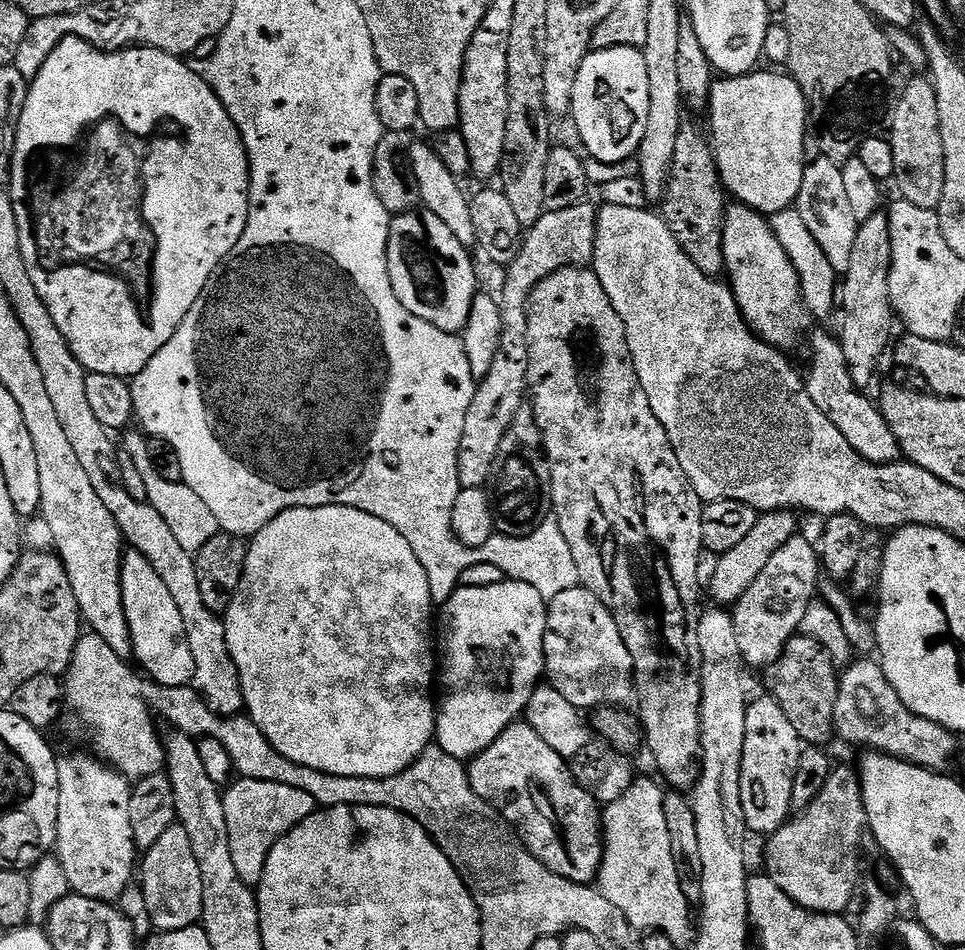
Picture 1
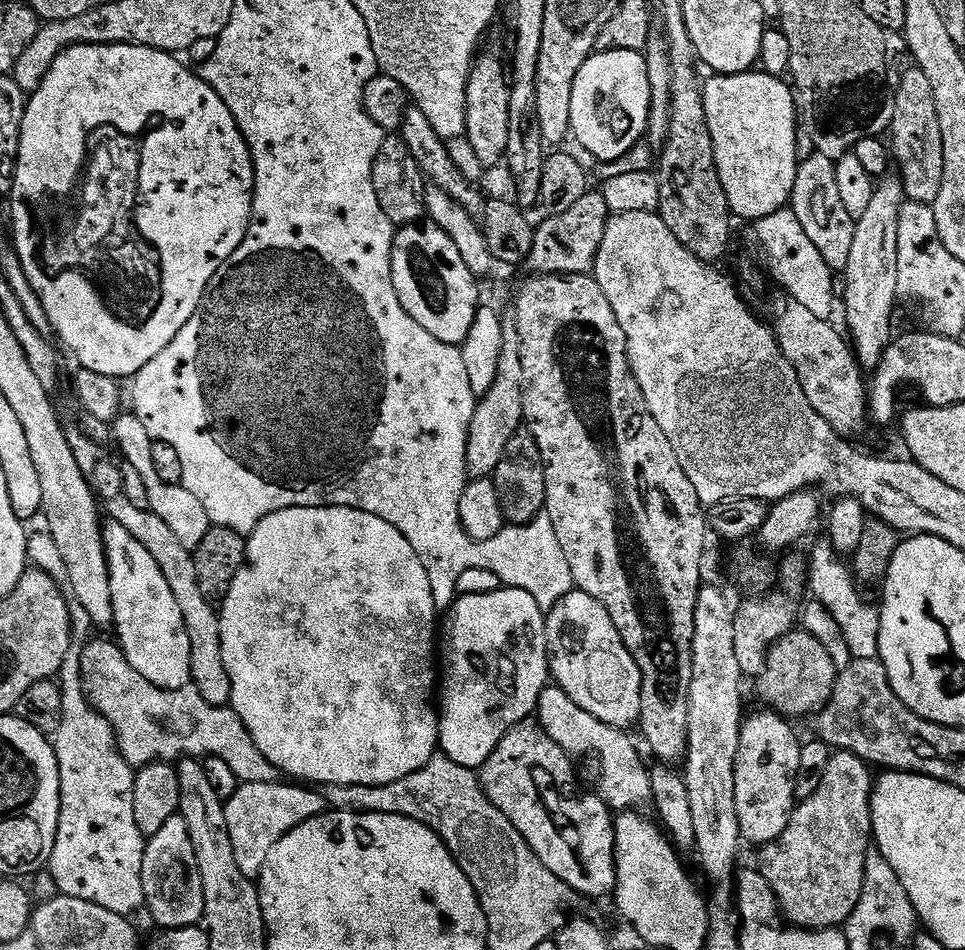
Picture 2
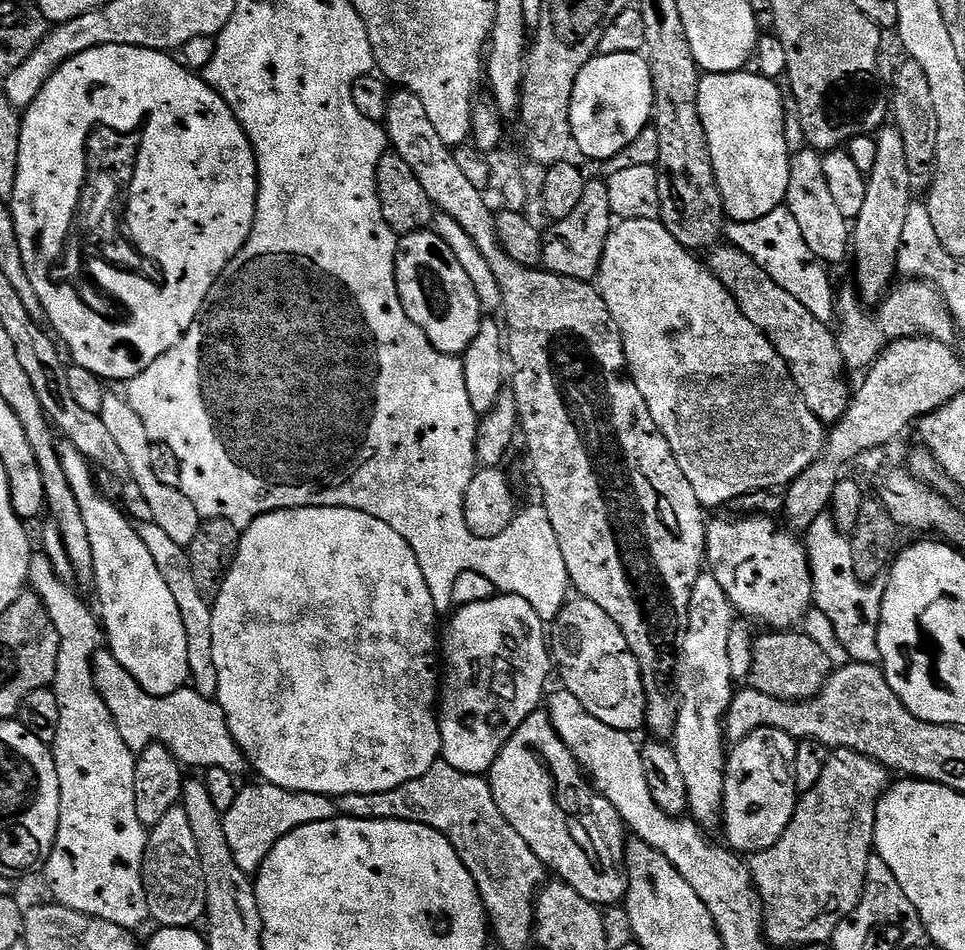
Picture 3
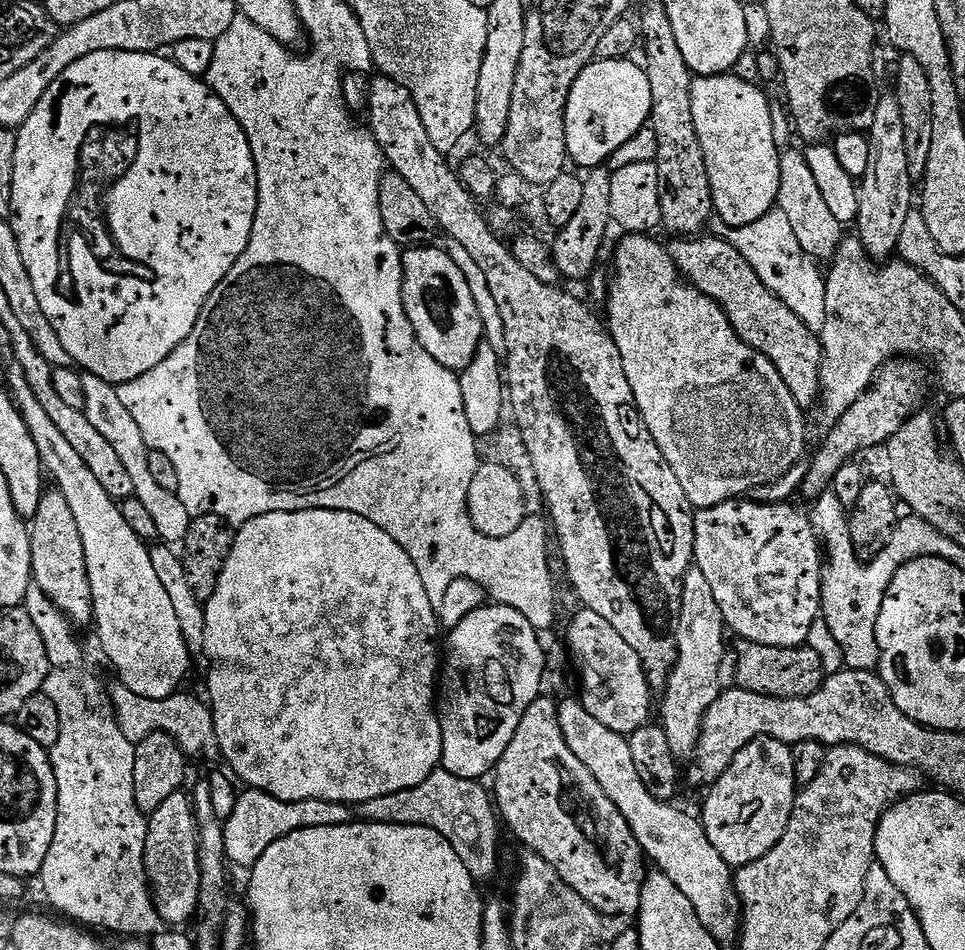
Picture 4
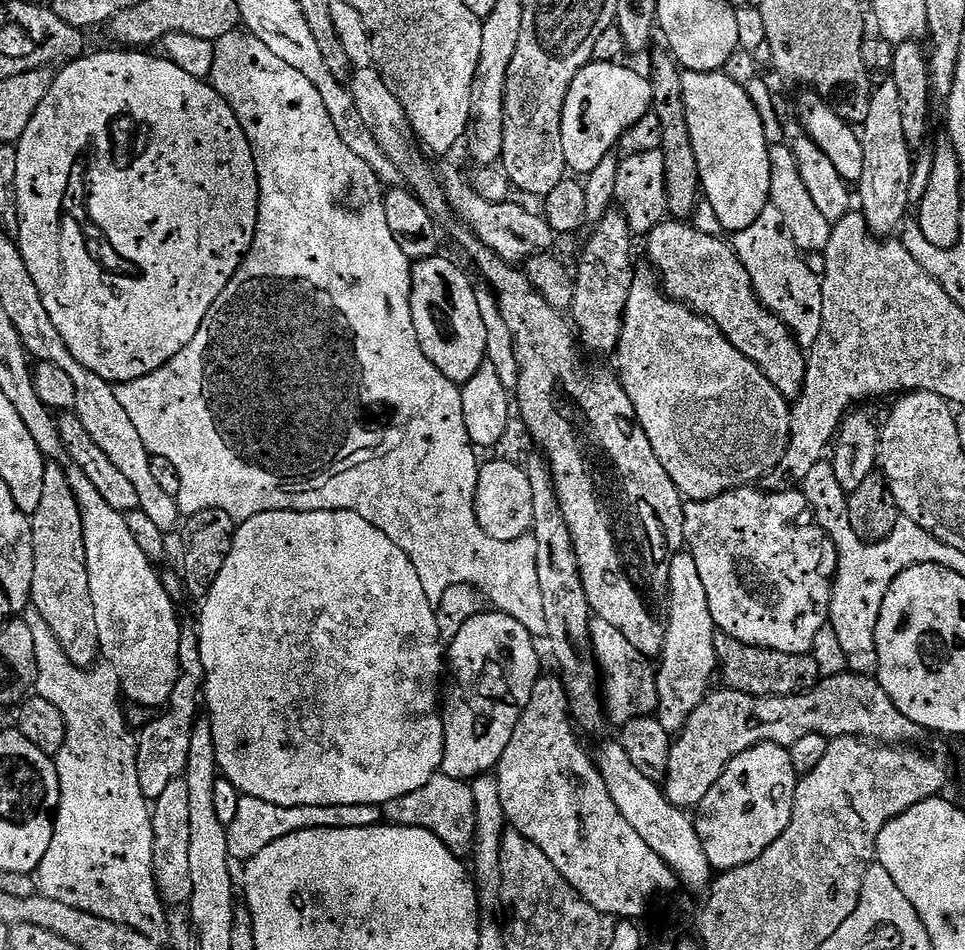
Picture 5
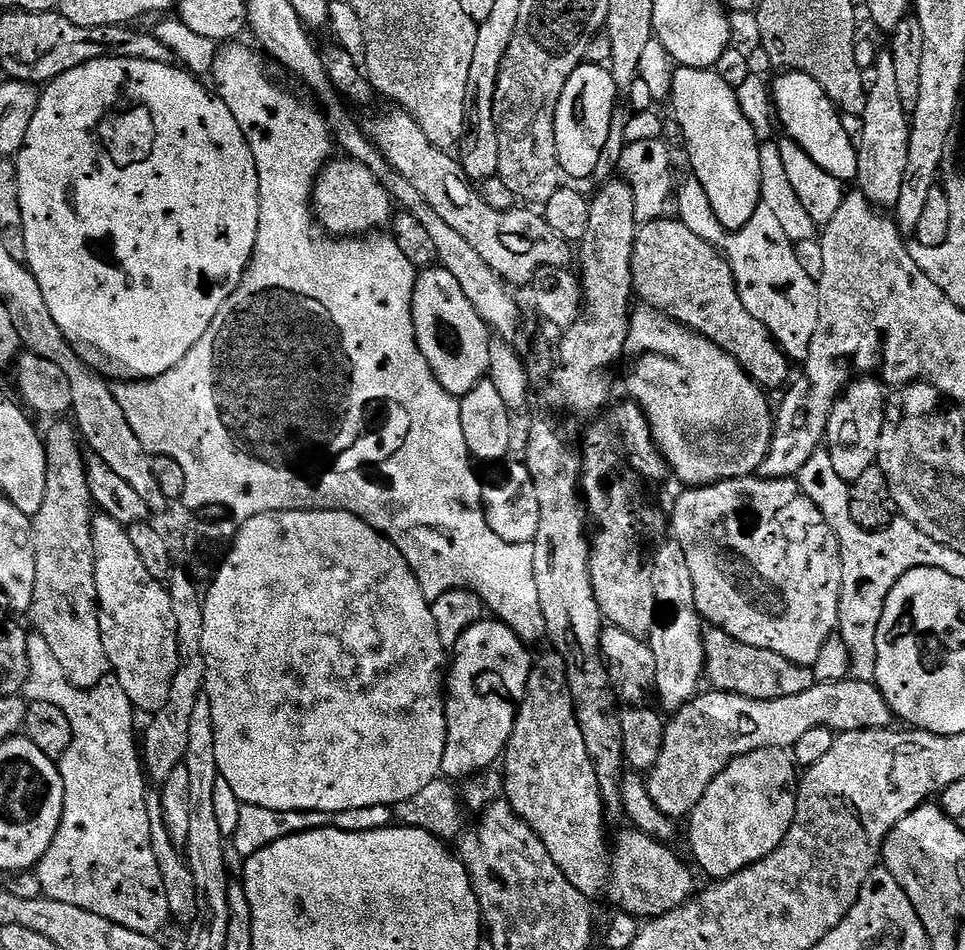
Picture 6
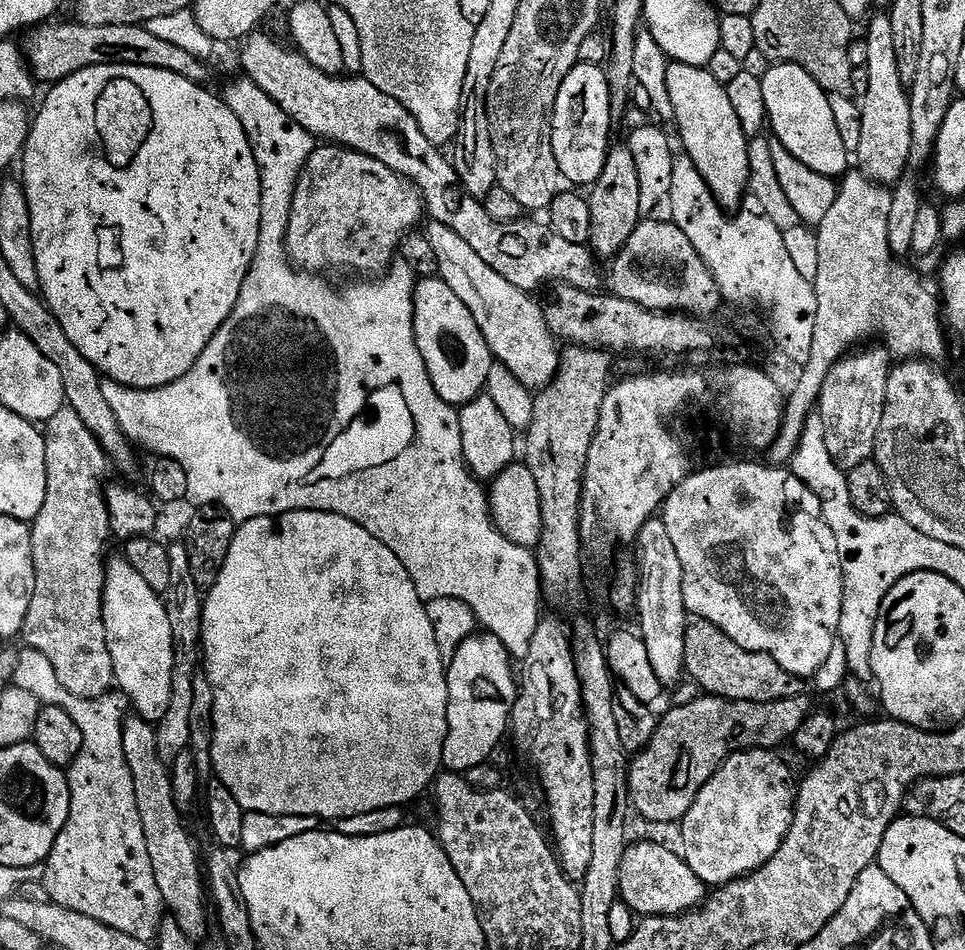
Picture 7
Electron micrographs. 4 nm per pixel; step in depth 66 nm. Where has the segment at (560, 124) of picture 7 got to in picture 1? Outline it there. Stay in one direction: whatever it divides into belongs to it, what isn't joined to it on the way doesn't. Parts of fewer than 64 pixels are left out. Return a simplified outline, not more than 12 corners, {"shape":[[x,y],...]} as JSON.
{"shape":[[638,48],[589,51],[571,115],[602,164],[640,151],[650,77]]}

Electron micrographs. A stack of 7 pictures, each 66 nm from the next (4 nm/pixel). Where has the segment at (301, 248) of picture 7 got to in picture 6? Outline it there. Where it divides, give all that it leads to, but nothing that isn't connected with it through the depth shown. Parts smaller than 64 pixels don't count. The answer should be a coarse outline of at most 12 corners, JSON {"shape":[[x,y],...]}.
{"shape":[[362,162],[321,167],[319,227],[336,238],[383,229],[392,195]]}

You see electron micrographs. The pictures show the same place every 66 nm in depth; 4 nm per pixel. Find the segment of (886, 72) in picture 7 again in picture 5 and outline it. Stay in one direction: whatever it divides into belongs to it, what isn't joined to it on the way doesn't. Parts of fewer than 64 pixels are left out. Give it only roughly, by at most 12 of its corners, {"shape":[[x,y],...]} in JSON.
{"shape":[[898,86],[872,89],[858,208],[888,238],[909,215],[914,159]]}

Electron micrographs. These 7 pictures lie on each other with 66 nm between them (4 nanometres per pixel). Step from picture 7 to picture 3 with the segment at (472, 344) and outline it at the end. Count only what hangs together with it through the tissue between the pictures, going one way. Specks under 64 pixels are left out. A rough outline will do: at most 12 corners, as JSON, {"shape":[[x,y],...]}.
{"shape":[[436,231],[399,237],[406,314],[442,354],[463,357],[480,299]]}

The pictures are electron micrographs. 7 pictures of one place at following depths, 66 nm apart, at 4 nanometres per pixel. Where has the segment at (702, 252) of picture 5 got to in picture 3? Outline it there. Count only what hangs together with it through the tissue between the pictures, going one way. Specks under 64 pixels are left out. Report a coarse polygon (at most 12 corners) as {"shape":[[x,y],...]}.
{"shape":[[731,246],[706,265],[821,424],[852,392],[837,333]]}

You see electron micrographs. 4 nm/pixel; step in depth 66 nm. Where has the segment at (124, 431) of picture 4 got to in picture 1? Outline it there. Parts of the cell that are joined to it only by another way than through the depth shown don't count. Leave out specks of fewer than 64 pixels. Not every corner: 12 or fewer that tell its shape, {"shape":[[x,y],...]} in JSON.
{"shape":[[128,430],[122,450],[152,504],[182,546],[200,552],[221,531],[188,484],[166,482],[150,462],[145,433]]}

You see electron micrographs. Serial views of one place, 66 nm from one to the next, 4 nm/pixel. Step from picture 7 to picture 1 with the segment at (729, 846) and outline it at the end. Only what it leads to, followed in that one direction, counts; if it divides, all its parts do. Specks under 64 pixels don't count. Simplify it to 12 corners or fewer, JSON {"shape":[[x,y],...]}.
{"shape":[[771,695],[749,703],[742,814],[788,823],[801,747]]}

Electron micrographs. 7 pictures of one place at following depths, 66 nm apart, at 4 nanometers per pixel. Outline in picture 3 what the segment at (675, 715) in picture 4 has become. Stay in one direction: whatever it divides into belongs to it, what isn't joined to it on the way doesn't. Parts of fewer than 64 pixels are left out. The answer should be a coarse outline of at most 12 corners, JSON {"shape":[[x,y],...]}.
{"shape":[[700,575],[680,647],[670,743],[688,812],[724,815],[724,716],[734,695],[725,585]]}

